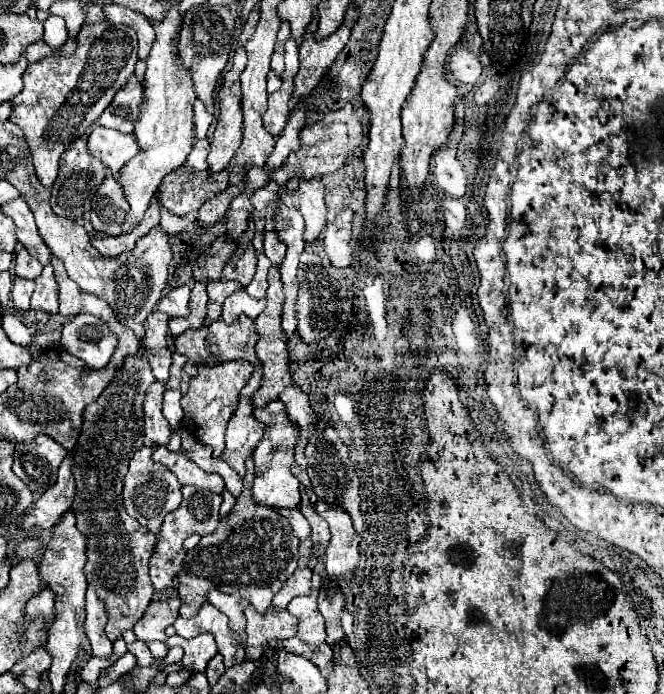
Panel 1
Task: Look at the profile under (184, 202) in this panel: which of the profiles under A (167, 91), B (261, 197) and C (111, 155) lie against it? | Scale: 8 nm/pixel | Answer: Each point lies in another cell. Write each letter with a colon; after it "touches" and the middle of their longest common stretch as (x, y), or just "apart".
A: touches (169, 173)
B: apart
C: apart

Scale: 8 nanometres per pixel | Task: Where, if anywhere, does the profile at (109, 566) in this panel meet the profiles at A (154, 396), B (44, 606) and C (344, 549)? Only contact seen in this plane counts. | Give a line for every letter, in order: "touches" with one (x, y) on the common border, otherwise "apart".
A: touches (143, 411)
B: apart
C: apart

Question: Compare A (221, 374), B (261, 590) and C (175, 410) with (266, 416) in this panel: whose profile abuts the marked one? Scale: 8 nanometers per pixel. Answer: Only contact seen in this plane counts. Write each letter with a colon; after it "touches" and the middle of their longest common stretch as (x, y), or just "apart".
A: apart
B: touches (252, 487)
C: apart

